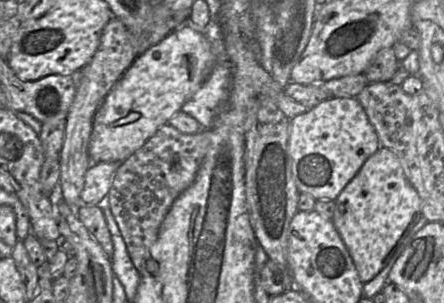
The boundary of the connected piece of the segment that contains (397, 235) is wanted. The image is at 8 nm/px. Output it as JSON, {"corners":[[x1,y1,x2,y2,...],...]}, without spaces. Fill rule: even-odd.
{"corners":[[380,147,335,200,332,222,343,240,364,284,372,280,404,245,422,217,421,198,396,153]]}

